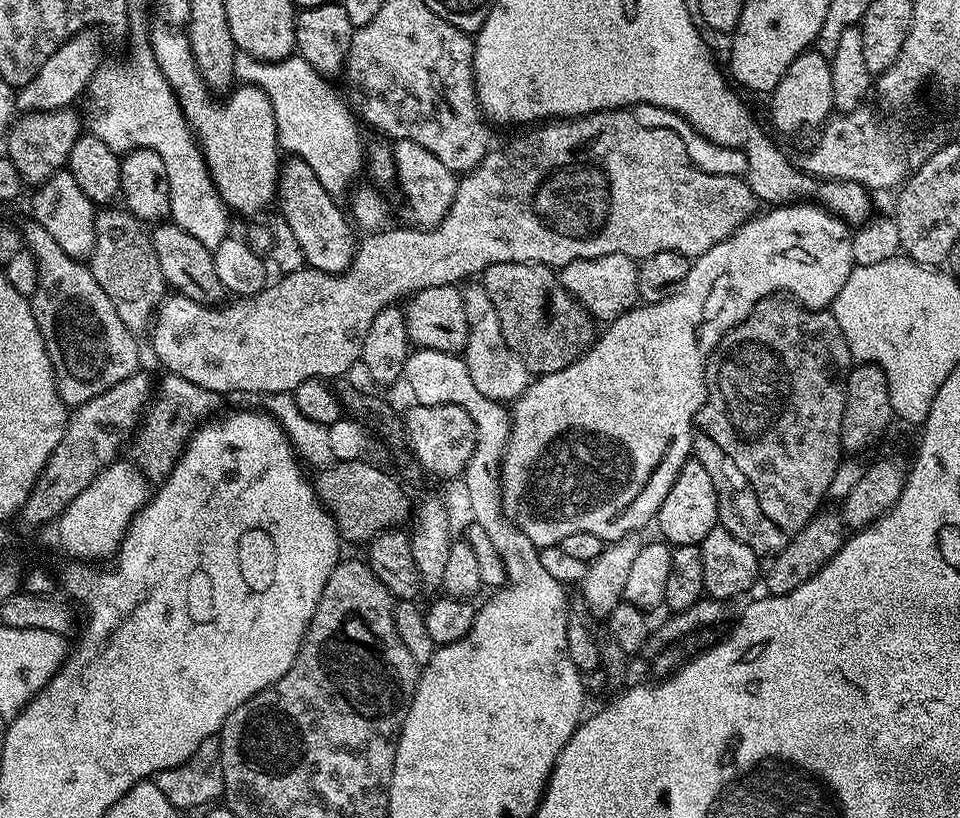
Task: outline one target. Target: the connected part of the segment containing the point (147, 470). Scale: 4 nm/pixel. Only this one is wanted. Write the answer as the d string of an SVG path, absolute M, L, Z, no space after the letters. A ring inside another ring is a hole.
M164 374L160 385L157 388L155 385L146 405L146 411L130 440L131 463L139 468L145 480L163 482L168 479L169 474L172 473L172 467L176 464L176 459L184 451L184 445L192 437L194 429L215 413L212 411L219 406L220 400L222 396L219 392L206 390L181 376Z

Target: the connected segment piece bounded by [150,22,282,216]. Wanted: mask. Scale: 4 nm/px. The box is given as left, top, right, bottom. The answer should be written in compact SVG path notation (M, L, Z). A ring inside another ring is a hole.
M153 23L150 43L162 74L180 99L184 116L192 126L196 143L221 199L233 213L252 216L262 211L271 200L273 203L277 199L276 182L280 179L282 163L282 148L276 138L274 106L270 106L270 98L260 88L240 86L237 92L229 91L229 96L221 104L216 104L212 97L215 95L202 78L183 31L171 24Z

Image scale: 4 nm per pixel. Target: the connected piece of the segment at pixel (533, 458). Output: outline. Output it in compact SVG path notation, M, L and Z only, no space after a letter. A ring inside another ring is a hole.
M793 202L769 207L752 217L737 228L730 238L718 242L718 246L710 246L706 254L695 257L688 265L686 282L670 298L657 304L641 303L629 312L623 312L617 320L611 321L608 328L597 335L593 345L584 355L557 372L533 379L523 393L511 405L511 432L504 456L500 460L500 494L503 509L509 517L516 516L516 528L529 540L536 544L537 549L559 545L566 534L598 534L605 542L621 540L624 536L639 533L639 528L651 525L656 518L656 511L662 506L666 494L670 494L670 486L674 486L674 478L678 478L678 470L693 455L692 433L698 410L706 398L706 382L704 367L713 359L713 353L730 329L748 317L750 310L767 296L787 294L807 308L827 309L836 303L836 296L846 286L846 278L850 278L854 267L852 259L852 232L839 216L821 208L816 202Z

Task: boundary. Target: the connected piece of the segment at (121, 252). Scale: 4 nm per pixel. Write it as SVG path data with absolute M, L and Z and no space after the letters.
M101 207L94 222L96 241L90 257L90 267L98 286L102 286L110 302L114 302L118 318L122 318L126 326L132 324L133 332L144 330L143 315L147 303L141 296L145 293L151 295L154 290L160 288L158 258L154 254L154 246L150 243L149 233L146 228L144 232L144 228L145 225L123 207Z

